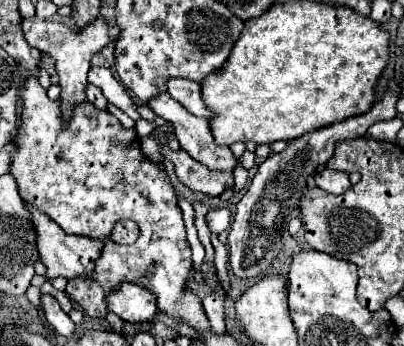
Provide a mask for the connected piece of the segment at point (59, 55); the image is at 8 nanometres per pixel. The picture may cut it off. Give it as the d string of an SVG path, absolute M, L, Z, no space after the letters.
M29 17L23 19L23 33L25 39L37 47L39 51L51 55L55 59L55 67L57 67L57 75L59 75L59 85L61 85L61 113L63 113L63 121L71 121L75 107L79 107L81 103L87 101L85 89L87 89L87 73L89 73L89 61L91 57L103 49L109 43L109 35L107 35L107 23L103 17L99 17L97 21L93 21L93 25L89 29L83 31L71 31L67 25L56 22L39 19L39 17Z

